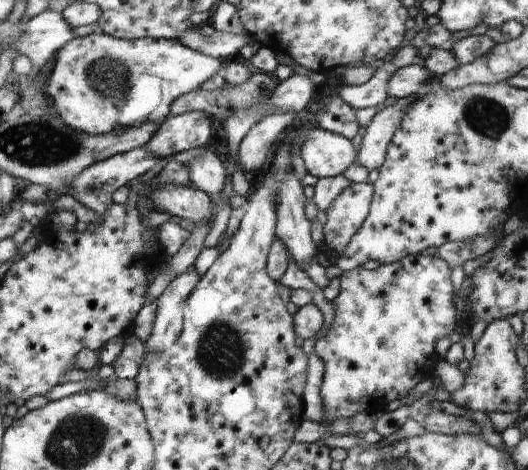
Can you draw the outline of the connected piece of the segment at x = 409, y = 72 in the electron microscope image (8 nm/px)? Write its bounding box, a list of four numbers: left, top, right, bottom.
[387,61,429,99]

